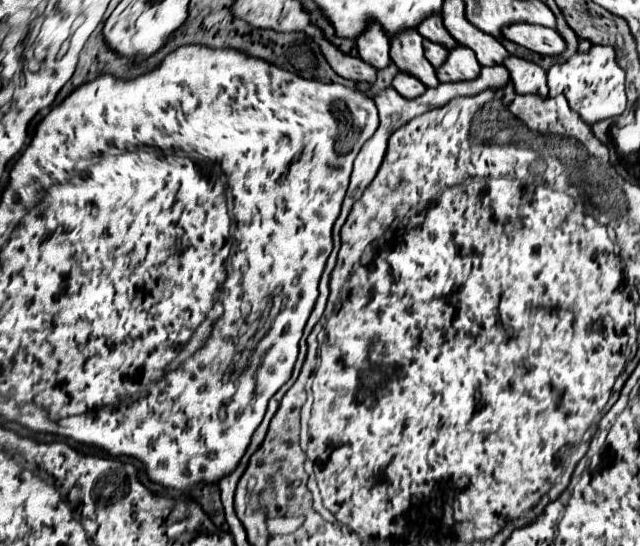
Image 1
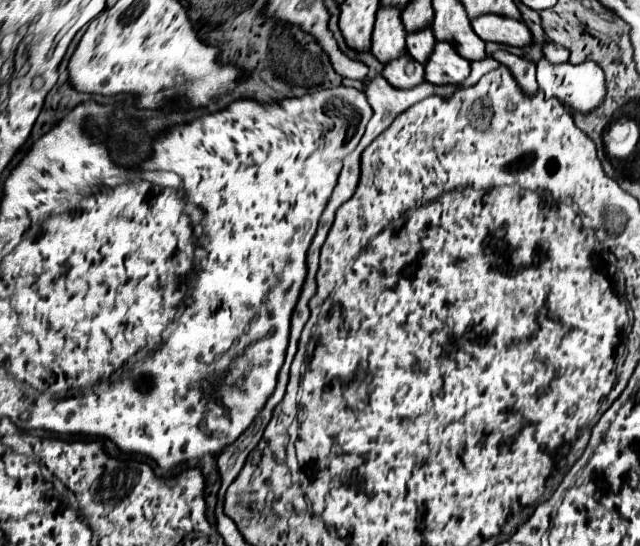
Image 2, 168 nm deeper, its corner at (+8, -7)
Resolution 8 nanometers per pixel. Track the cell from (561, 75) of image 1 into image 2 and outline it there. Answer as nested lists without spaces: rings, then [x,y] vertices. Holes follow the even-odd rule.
[[[539,61],[537,63],[537,83],[543,89],[545,97],[557,97],[567,109],[579,111],[583,115],[595,111],[597,107],[603,105],[605,95],[607,95],[607,83],[605,83],[605,73],[595,61],[585,61],[579,65],[551,65],[549,61]]]

